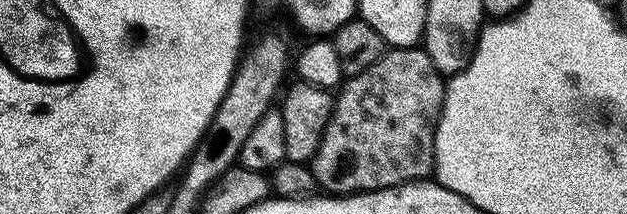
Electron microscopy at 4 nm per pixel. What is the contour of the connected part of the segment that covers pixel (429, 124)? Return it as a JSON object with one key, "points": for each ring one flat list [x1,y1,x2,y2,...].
{"points":[[426,49,388,50,383,59,377,61,377,65,365,69,365,73,348,78,338,92,335,100,335,112,329,121,325,137,321,141,321,149,313,160,315,179,319,182,320,188,335,197,340,195,367,195,370,191,388,191,394,187,404,187,407,183,430,180,435,174,435,134,439,131,439,118,443,116,443,102,447,100,447,89,448,84,445,82,444,76,440,75,439,70,435,68]]}

